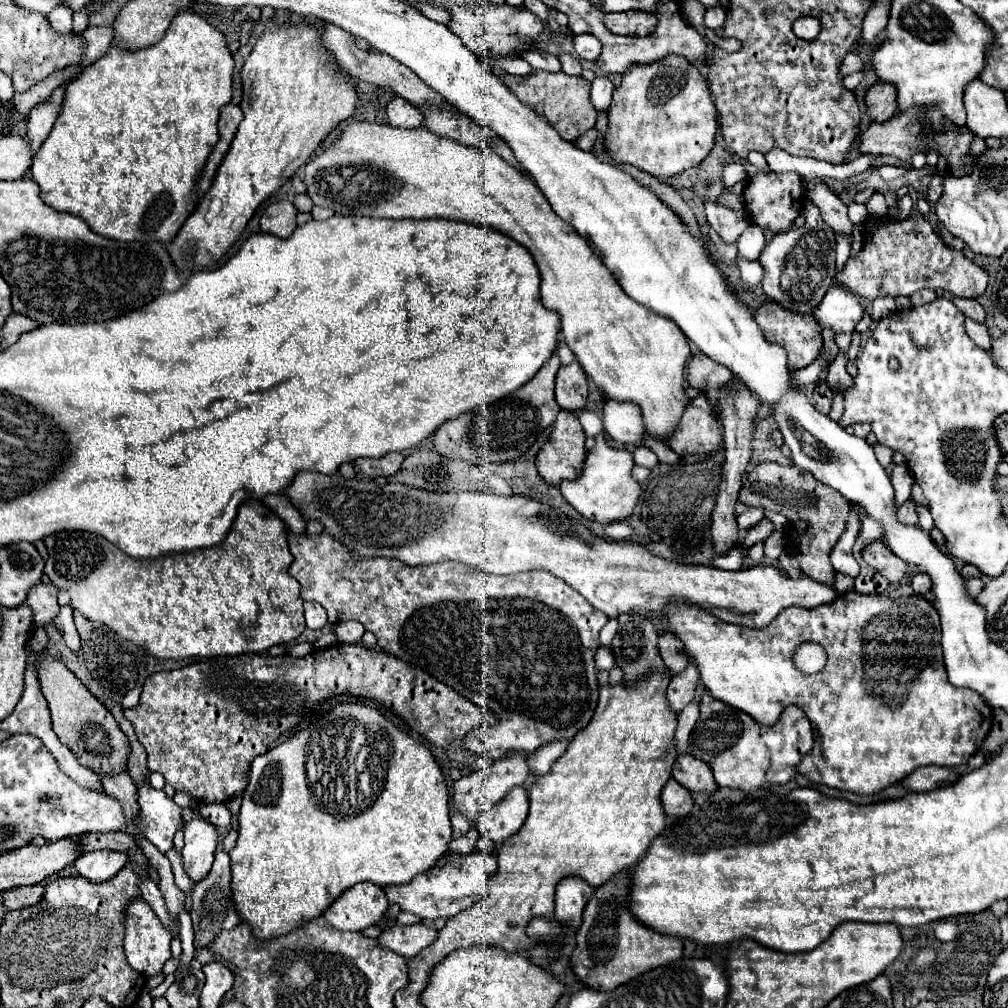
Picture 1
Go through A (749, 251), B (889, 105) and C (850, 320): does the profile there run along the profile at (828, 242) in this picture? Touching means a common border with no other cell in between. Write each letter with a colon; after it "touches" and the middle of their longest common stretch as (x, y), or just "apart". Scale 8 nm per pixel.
A: touches (761, 250)
B: apart
C: touches (823, 297)

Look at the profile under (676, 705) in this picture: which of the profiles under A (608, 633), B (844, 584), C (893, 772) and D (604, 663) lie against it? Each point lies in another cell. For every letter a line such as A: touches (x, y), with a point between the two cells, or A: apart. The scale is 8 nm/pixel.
A: apart
B: apart
C: touches (696, 669)
D: apart

